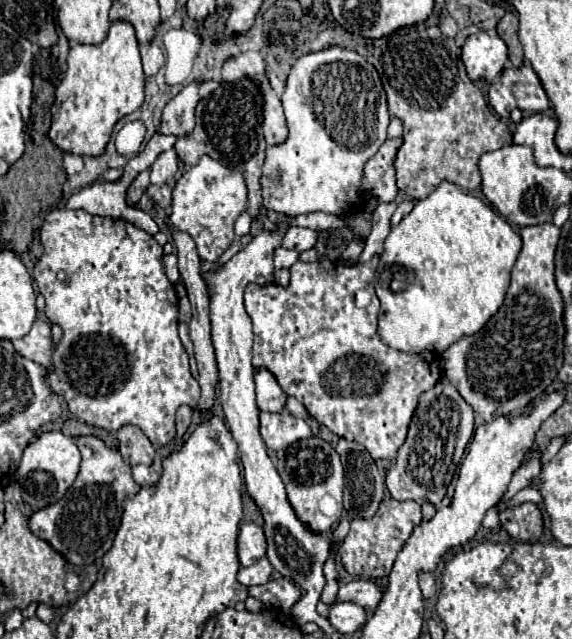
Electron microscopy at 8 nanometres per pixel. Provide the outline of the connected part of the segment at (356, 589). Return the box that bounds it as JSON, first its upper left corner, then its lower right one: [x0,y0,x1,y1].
[337,579,383,613]

